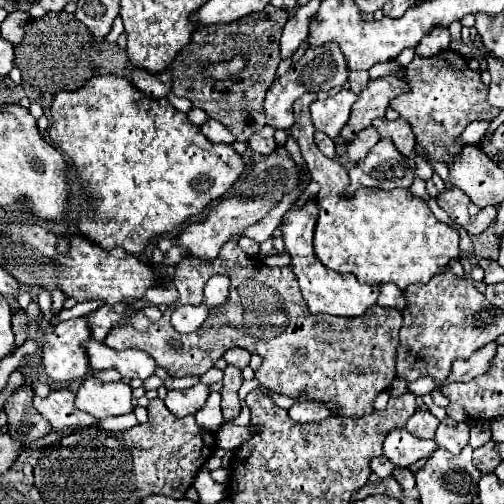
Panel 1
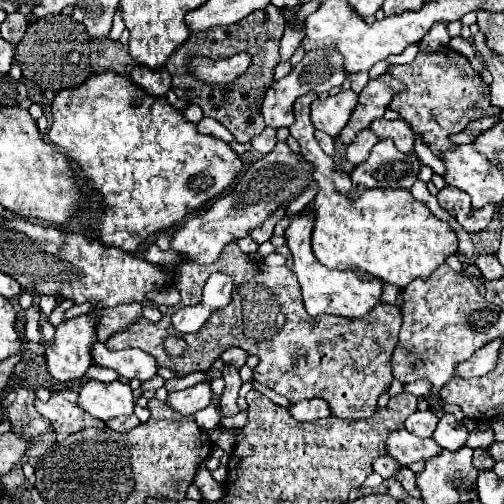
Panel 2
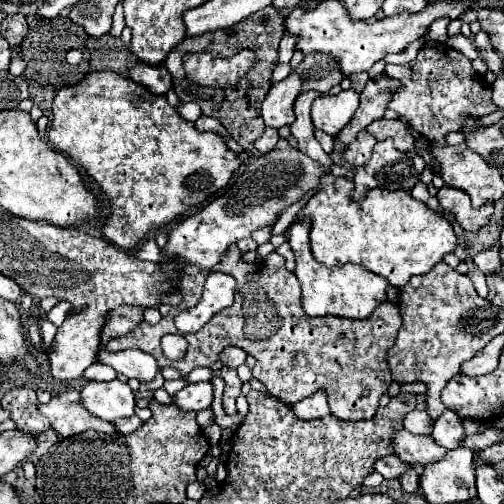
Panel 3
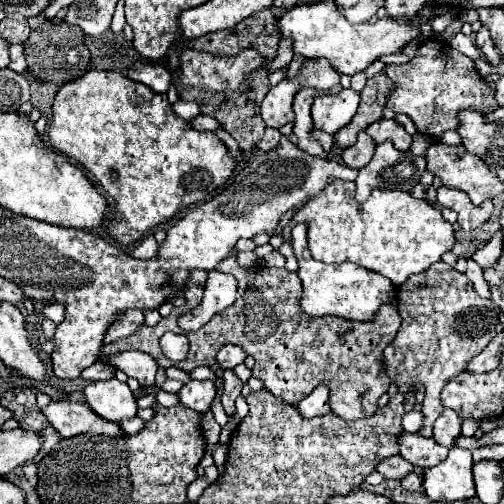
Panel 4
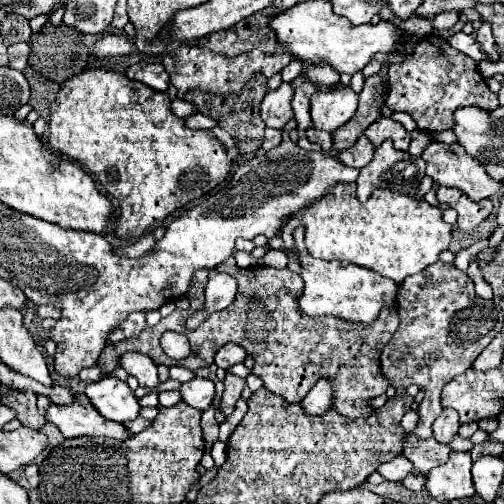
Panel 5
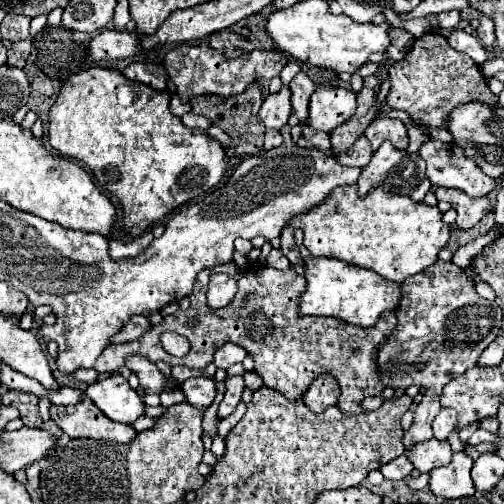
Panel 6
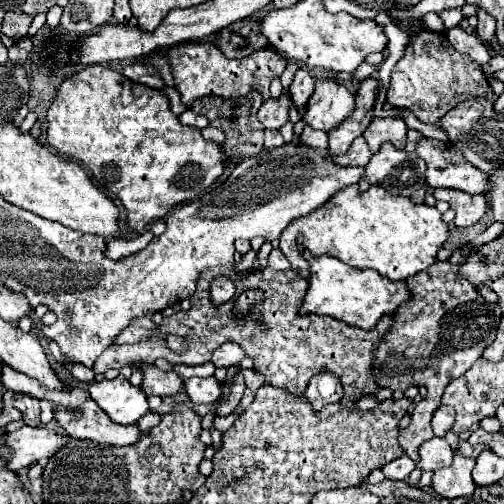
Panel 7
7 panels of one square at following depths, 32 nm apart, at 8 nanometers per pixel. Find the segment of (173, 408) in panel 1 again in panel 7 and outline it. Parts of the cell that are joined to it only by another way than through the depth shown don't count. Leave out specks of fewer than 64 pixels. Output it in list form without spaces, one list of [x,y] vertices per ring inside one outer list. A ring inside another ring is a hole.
[[[188,378],[184,382],[184,390],[194,404],[212,404],[220,396],[220,382],[210,378]]]

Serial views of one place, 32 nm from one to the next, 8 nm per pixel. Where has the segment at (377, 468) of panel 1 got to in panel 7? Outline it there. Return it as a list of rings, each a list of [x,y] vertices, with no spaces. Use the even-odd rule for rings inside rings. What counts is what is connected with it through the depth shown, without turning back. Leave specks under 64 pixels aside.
[[[404,454],[404,456],[388,462],[386,466],[382,466],[382,472],[384,472],[384,476],[390,478],[390,480],[406,480],[414,468],[416,468],[416,466],[412,464],[412,460],[408,460],[408,456]]]

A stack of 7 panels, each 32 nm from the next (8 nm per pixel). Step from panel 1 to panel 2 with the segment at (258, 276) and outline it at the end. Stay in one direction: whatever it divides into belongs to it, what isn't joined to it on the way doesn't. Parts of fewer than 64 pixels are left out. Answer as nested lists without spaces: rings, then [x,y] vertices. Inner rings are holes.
[[[236,242],[228,244],[220,258],[210,264],[196,264],[194,260],[182,260],[176,266],[176,288],[180,292],[180,302],[176,306],[170,306],[168,312],[162,316],[160,322],[152,324],[144,316],[140,316],[132,326],[128,326],[124,332],[116,332],[106,340],[106,346],[112,350],[124,350],[124,348],[140,348],[148,354],[152,354],[158,362],[158,366],[170,368],[176,376],[186,376],[192,372],[206,372],[226,348],[238,346],[246,350],[248,354],[256,354],[260,358],[260,364],[254,368],[254,380],[268,386],[270,390],[286,396],[292,402],[300,402],[304,398],[322,398],[328,402],[330,410],[334,416],[340,418],[368,418],[376,412],[376,400],[382,392],[390,388],[390,382],[394,380],[392,376],[392,352],[398,344],[398,330],[402,326],[402,314],[400,308],[390,304],[379,303],[374,310],[368,312],[364,318],[348,320],[340,316],[330,316],[330,314],[320,314],[320,316],[310,316],[304,308],[302,296],[300,296],[300,286],[296,280],[296,274],[286,268],[270,268],[260,260],[248,260],[246,254],[238,248]],[[212,272],[222,272],[228,274],[234,280],[234,290],[232,290],[232,302],[220,310],[214,310],[212,316],[206,320],[206,324],[196,332],[196,334],[180,334],[174,330],[170,316],[176,308],[180,306],[194,306],[202,300],[202,288]],[[168,336],[178,336],[186,342],[186,350],[180,356],[170,356],[164,348],[164,340]]]

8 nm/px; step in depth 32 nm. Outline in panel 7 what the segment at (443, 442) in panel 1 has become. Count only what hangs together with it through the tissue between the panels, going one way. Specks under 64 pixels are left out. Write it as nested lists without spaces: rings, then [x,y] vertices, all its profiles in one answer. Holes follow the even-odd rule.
[[[442,406],[436,410],[434,418],[432,418],[432,428],[434,428],[434,436],[438,438],[444,438],[448,430],[452,430],[452,424],[454,424],[454,418],[456,418],[456,412],[454,408],[448,408],[448,406]]]

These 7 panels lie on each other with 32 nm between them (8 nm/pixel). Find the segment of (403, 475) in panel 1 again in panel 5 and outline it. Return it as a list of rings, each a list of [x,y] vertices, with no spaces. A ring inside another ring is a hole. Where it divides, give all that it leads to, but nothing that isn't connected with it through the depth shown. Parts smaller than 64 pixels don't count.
[[[410,474],[402,484],[404,484],[408,490],[424,490],[426,476],[424,476],[424,474]]]

